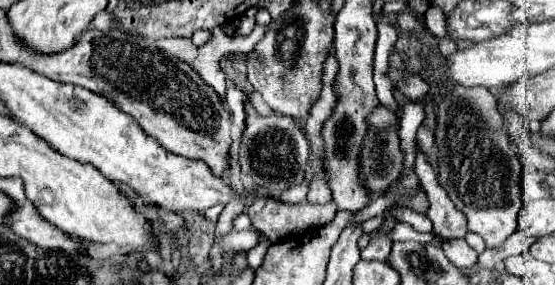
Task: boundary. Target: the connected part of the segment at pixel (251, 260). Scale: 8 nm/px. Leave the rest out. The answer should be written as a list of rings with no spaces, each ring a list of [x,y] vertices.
[[[263,239],[257,247],[253,247],[251,251],[247,251],[247,265],[249,265],[251,269],[261,267],[261,263],[263,263],[263,259],[265,259],[265,251],[267,251],[269,245],[271,245],[271,243],[269,243],[267,239]]]

